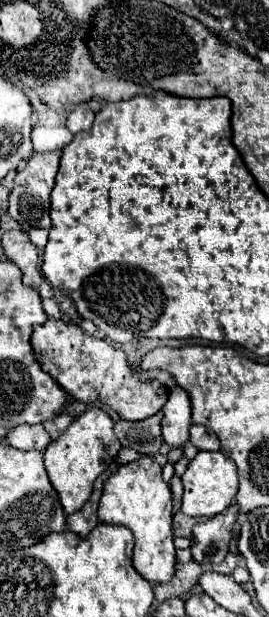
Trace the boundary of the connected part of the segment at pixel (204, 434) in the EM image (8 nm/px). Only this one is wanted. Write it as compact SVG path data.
M192 425L190 427L190 443L198 451L218 451L220 449L220 441L218 441L216 433L212 433L204 425Z

